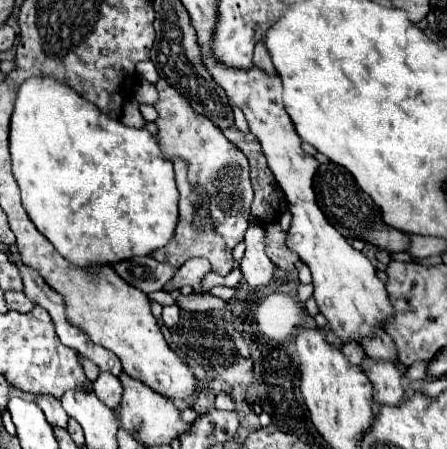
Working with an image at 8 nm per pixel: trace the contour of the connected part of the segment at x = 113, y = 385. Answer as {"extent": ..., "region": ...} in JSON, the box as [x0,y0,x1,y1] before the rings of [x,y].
{"extent":[93,374,123,410],"region":[[[99,374],[99,378],[93,382],[93,390],[97,394],[97,398],[111,410],[115,410],[119,406],[121,400],[121,392],[123,386],[119,382],[119,378],[113,378],[111,374]]]}

